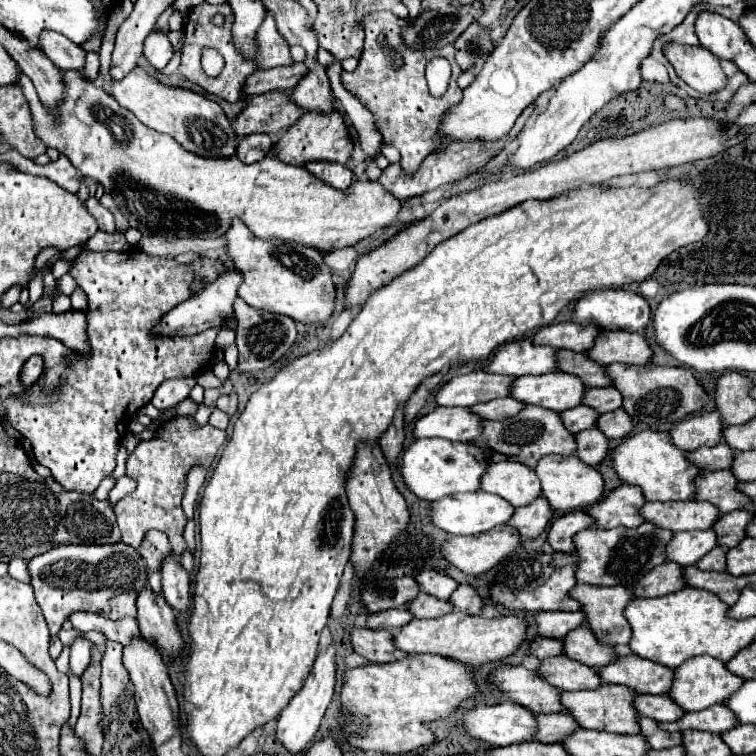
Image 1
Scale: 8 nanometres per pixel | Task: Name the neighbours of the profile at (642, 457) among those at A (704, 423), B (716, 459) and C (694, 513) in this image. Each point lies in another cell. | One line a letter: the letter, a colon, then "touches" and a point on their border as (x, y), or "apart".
A: touches (674, 444)
B: touches (692, 462)
C: touches (669, 500)

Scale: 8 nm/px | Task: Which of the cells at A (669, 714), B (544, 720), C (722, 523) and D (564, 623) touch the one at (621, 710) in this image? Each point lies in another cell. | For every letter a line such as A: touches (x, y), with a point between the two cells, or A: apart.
A: touches (633, 705)
B: touches (572, 718)
C: apart
D: apart

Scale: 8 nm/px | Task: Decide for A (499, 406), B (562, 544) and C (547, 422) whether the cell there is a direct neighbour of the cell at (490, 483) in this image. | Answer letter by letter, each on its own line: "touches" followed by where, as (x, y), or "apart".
A: apart
B: apart
C: touches (521, 463)

